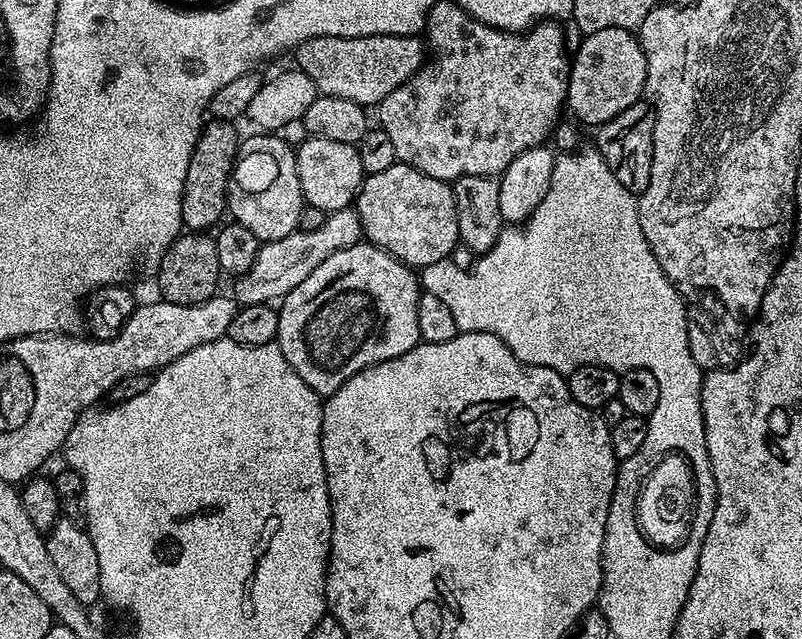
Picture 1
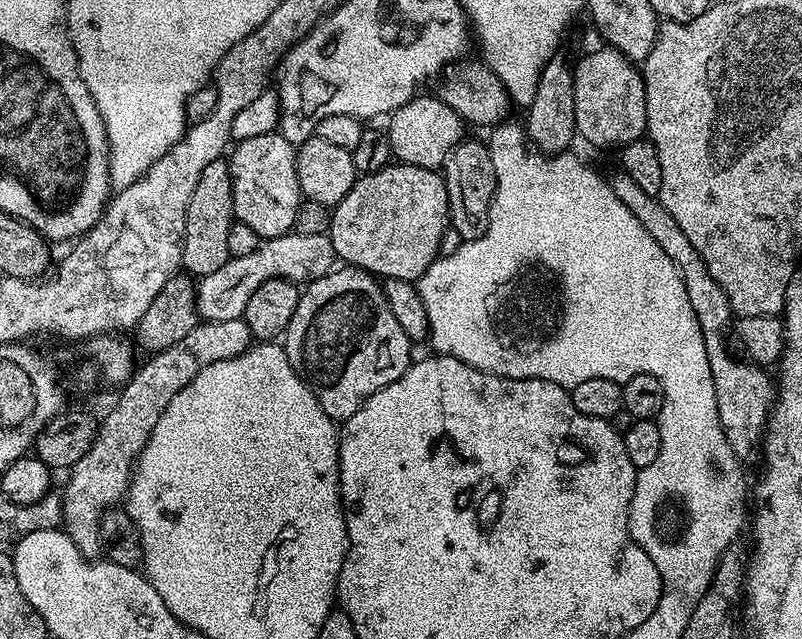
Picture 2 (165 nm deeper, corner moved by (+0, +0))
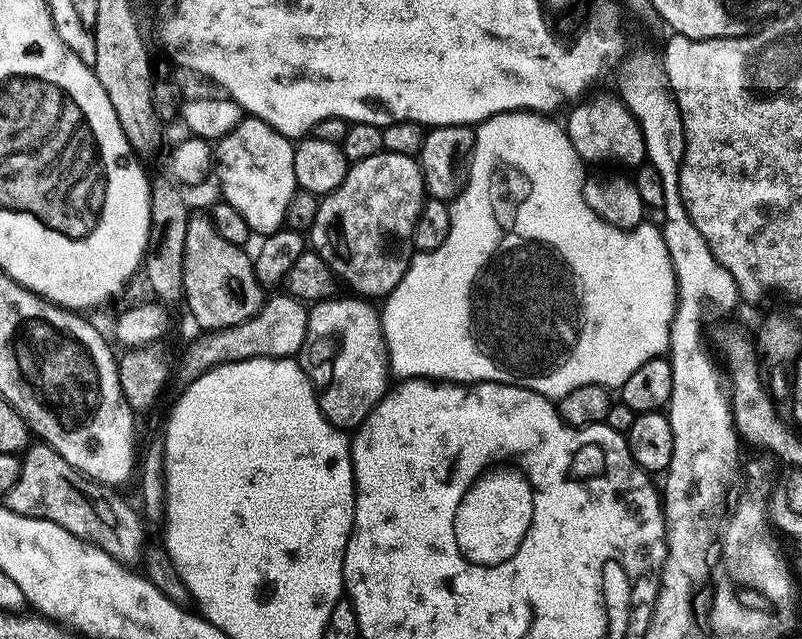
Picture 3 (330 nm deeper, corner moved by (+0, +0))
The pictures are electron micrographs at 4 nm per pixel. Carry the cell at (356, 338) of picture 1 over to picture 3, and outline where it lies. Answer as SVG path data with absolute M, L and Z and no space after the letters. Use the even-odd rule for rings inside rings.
M367 299L315 301L308 308L308 329L298 353L300 369L306 373L309 382L316 389L316 401L320 413L333 426L341 430L355 430L370 414L372 407L384 397L390 387L388 347L384 345L384 331L380 325L380 312L372 309Z

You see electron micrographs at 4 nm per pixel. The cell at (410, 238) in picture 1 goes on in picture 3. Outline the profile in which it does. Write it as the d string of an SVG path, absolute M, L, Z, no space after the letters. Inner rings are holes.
M382 151L374 154L374 158L362 158L362 162L349 167L342 186L321 199L318 218L314 218L310 233L311 251L318 253L328 263L333 277L340 279L341 276L356 291L353 293L357 297L386 298L392 293L394 286L402 282L408 269L408 261L414 255L410 241L425 203L424 175L416 156Z

